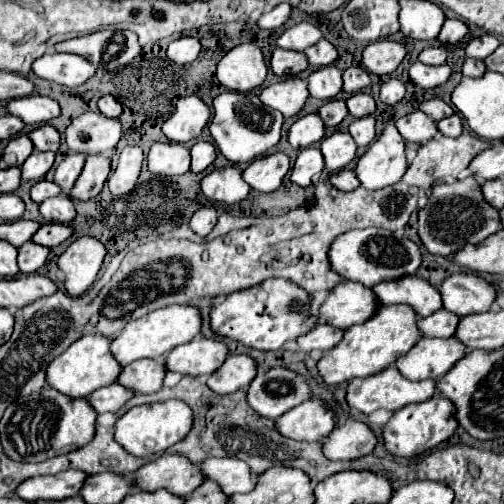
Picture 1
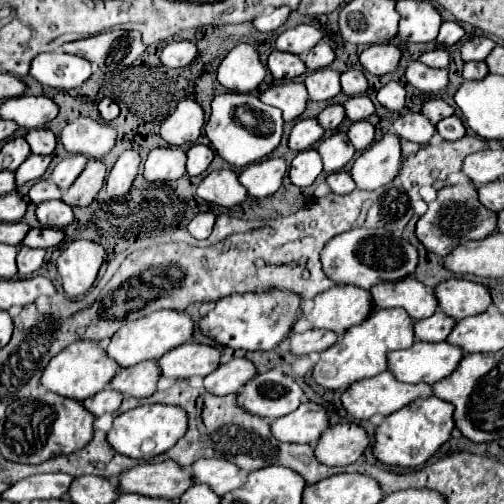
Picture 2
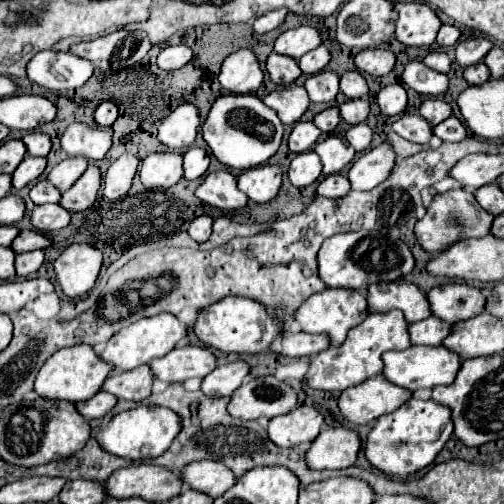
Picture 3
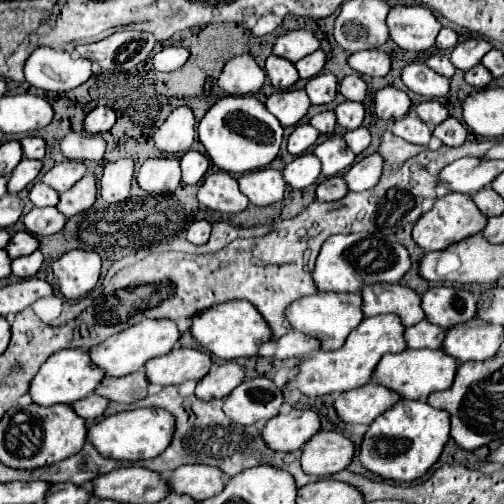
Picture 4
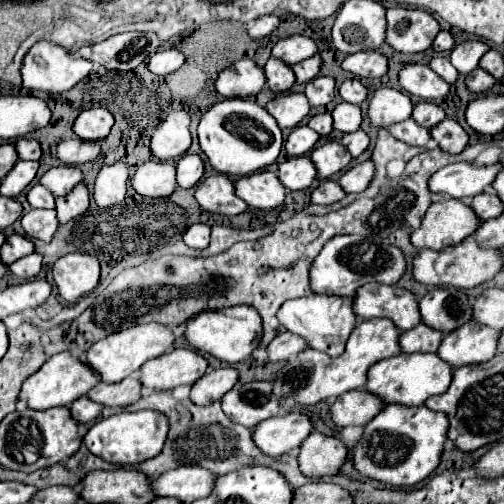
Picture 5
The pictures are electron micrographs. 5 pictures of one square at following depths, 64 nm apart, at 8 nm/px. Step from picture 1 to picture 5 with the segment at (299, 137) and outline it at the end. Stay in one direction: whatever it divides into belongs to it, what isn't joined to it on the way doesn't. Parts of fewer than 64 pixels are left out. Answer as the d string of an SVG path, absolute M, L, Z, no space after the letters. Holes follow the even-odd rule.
M296 126L292 130L292 134L288 136L284 148L286 148L286 154L288 156L304 156L304 154L310 154L318 142L318 134L312 132L308 126Z

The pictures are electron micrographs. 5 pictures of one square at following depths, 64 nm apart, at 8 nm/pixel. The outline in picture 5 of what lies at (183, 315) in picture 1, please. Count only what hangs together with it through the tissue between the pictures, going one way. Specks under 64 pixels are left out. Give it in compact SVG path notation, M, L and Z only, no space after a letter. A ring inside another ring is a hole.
M138 324L120 332L114 332L98 342L94 342L88 350L86 350L86 364L90 368L94 368L94 372L100 374L100 380L106 384L114 384L120 382L124 378L128 378L130 374L134 374L144 362L164 354L166 350L172 348L174 342L174 334L170 328L164 328L162 324Z

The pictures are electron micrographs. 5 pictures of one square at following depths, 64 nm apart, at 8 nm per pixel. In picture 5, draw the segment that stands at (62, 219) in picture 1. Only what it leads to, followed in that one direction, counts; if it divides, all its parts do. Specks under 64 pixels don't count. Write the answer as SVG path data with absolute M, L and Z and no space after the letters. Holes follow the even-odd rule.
M30 210L22 216L22 228L28 238L38 238L42 242L50 242L58 224L54 210Z

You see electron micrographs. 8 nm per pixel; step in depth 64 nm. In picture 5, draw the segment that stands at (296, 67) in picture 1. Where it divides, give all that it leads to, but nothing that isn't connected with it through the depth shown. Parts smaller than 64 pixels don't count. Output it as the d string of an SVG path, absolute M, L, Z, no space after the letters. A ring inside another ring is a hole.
M270 58L264 66L266 72L266 82L272 92L288 92L294 84L294 72L290 66L286 66L282 60Z

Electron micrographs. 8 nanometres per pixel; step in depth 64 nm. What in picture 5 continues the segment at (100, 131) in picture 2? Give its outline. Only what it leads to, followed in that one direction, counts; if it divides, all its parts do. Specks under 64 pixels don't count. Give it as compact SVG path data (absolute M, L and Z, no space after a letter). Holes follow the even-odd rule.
M78 138L62 140L58 144L58 150L56 150L56 158L64 166L80 166L84 162L98 158L98 154L100 154L98 144L88 144L88 142L82 142Z

